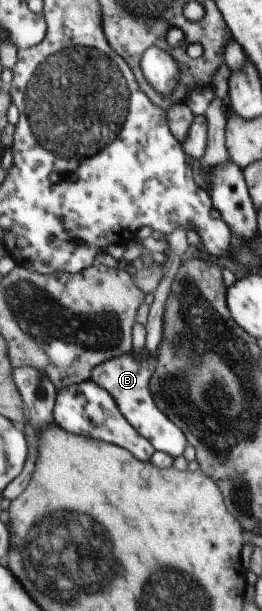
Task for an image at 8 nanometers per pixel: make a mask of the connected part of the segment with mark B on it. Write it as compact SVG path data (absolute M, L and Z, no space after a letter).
M144 348L141 350L141 356L138 360L132 356L132 352L100 362L91 371L90 381L99 384L104 391L107 391L119 411L127 419L133 428L141 436L148 439L153 445L154 450L168 454L171 458L182 456L182 451L186 449L186 439L184 434L177 428L157 407L154 405L151 393L149 392L148 382L155 365L157 349L152 357L144 354Z

